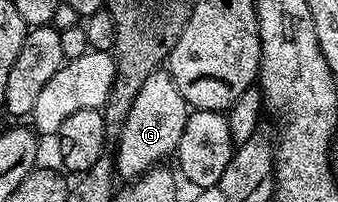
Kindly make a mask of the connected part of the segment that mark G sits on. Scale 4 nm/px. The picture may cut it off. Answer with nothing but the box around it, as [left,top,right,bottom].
[113,67,189,179]

